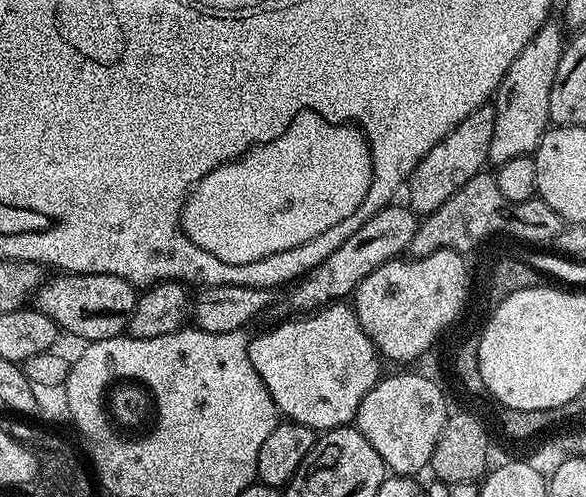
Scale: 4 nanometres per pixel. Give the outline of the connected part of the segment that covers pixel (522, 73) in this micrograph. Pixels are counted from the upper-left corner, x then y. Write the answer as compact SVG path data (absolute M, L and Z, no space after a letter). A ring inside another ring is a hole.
M548 20L540 25L539 31L537 31L536 34L534 34L529 40L529 44L525 44L521 48L521 52L515 55L513 64L509 64L509 68L505 72L505 76L500 78L499 85L494 91L493 105L495 107L495 115L497 116L497 120L493 124L493 141L489 143L489 156L487 157L487 160L488 163L494 164L496 167L500 166L501 164L505 164L509 160L513 160L517 156L534 155L535 150L537 147L539 147L540 140L542 140L544 134L546 134L549 129L549 123L551 122L551 117L549 116L549 92L553 88L553 80L557 76L557 64L561 60L561 56L563 55L565 49L565 37L563 38L563 34L565 35L564 27L560 25L558 21L555 22L554 20Z

